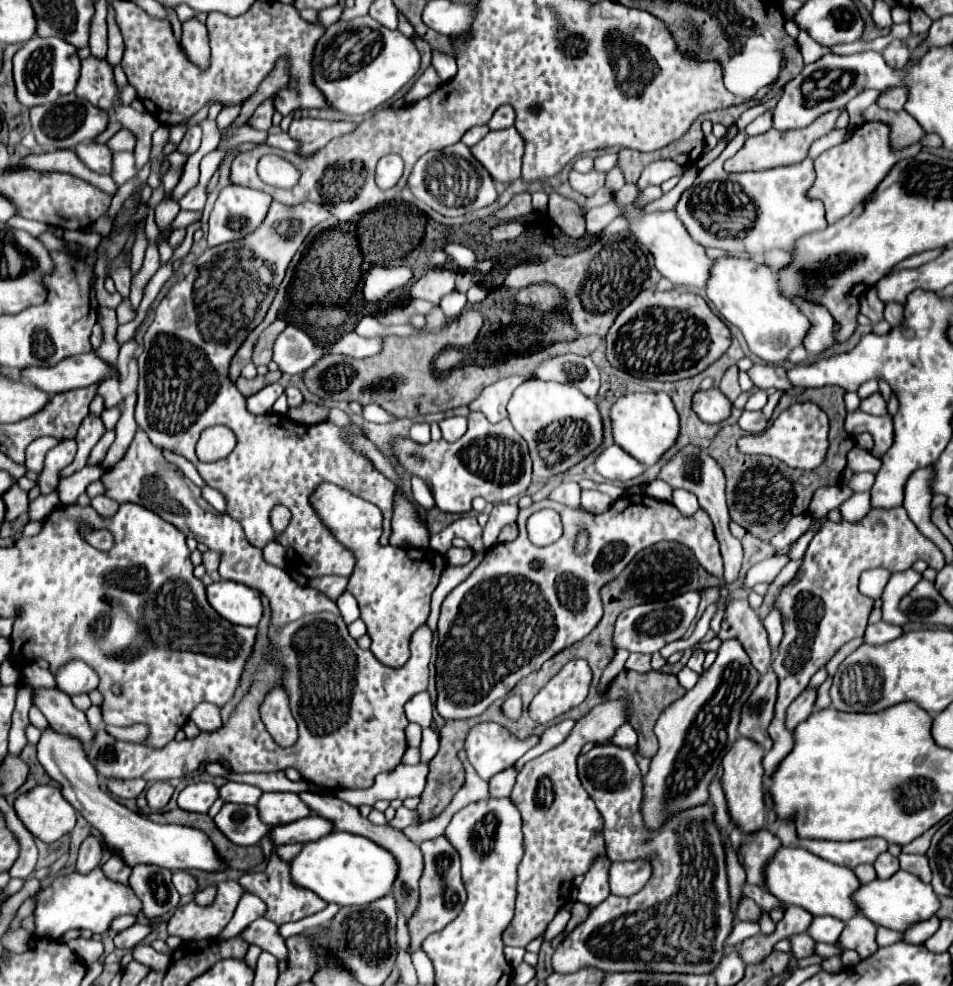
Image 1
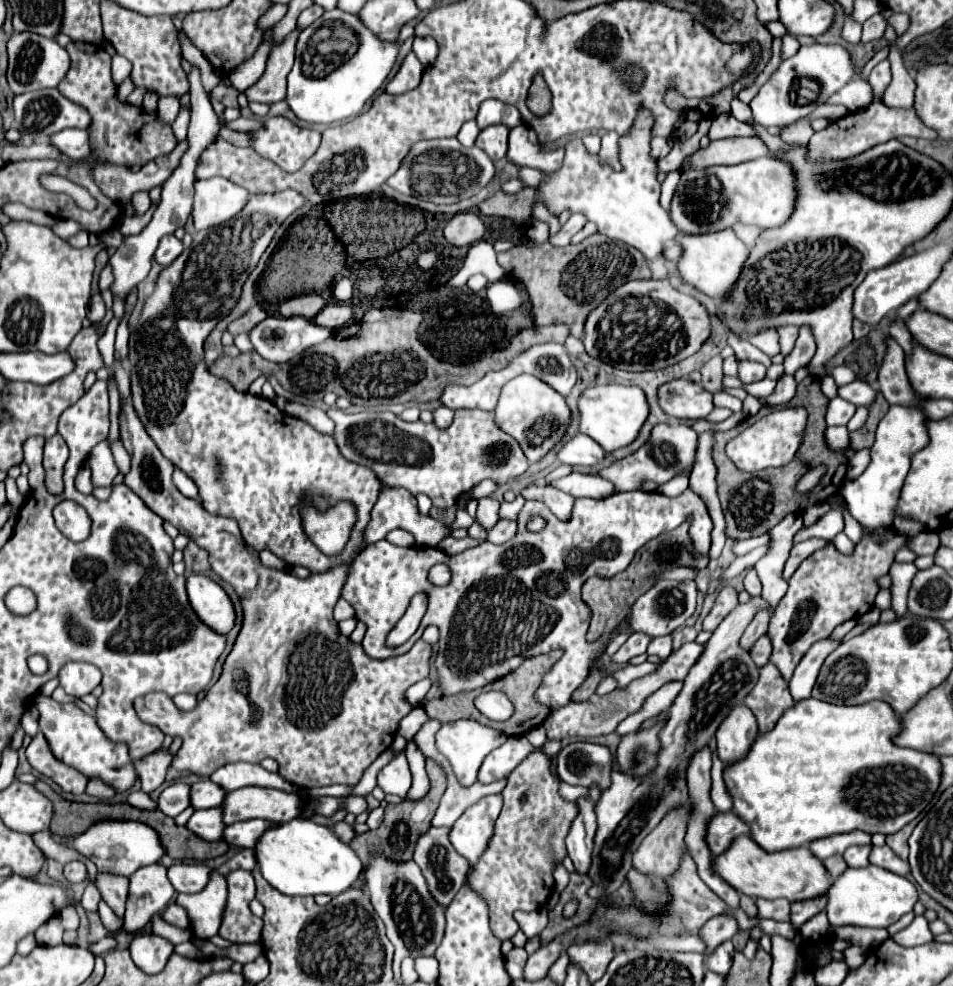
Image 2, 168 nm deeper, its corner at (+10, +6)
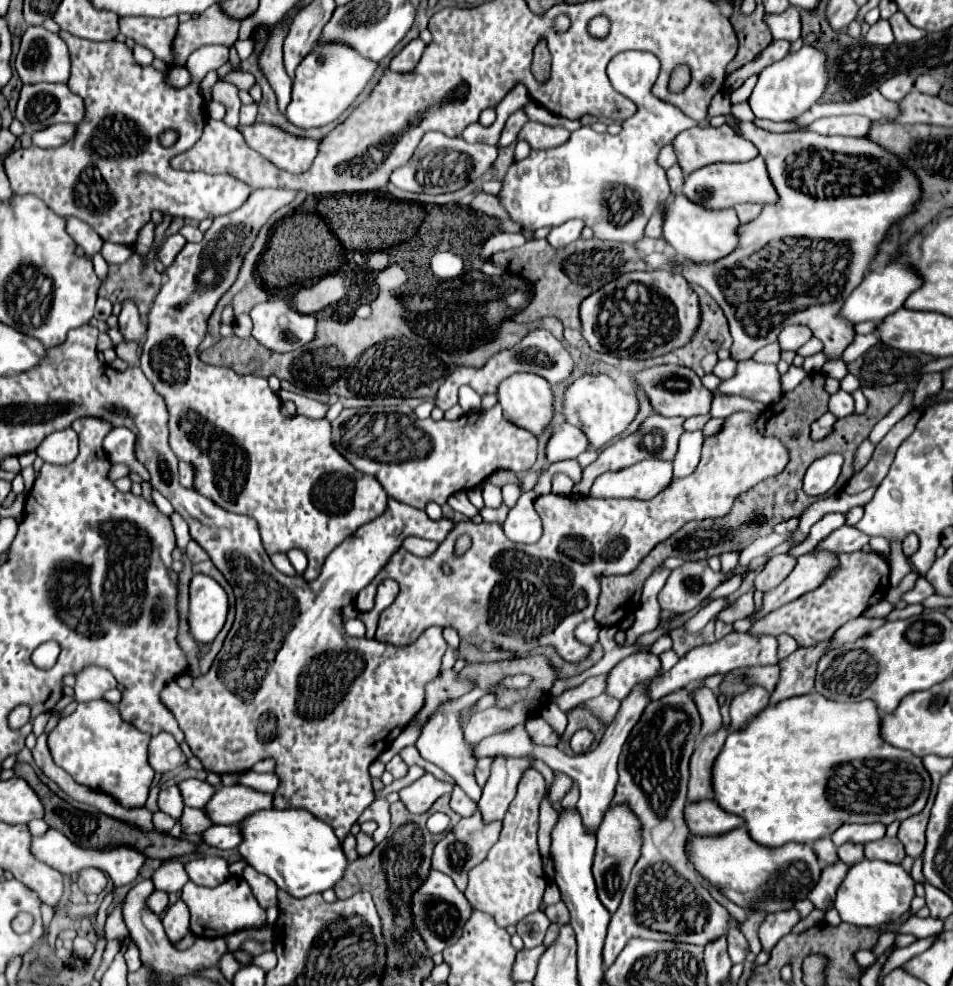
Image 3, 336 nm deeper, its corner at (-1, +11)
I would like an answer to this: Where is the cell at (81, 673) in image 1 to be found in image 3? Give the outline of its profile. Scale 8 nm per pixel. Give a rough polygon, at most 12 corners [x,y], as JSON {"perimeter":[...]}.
{"perimeter":[[86,666],[76,674],[76,700],[90,702],[116,688],[116,678]]}

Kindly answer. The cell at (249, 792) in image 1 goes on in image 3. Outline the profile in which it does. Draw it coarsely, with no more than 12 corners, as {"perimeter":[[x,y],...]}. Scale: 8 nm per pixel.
{"perimeter":[[206,780],[178,786],[184,804],[204,808],[218,790]]}

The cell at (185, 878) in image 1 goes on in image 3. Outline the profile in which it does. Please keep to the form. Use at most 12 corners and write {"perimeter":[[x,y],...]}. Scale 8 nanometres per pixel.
{"perimeter":[[220,856],[194,858],[186,866],[190,880],[214,888],[230,872]]}

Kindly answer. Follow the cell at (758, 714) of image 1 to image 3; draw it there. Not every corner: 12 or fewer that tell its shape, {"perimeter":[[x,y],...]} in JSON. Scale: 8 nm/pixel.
{"perimeter":[[828,642],[798,648],[778,662],[772,706],[814,692],[816,664]]}

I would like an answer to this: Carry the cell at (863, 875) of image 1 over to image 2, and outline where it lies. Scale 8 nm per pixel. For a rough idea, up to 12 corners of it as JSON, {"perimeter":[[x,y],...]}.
{"perimeter":[[841,855],[823,861],[831,879],[839,877],[847,865]]}

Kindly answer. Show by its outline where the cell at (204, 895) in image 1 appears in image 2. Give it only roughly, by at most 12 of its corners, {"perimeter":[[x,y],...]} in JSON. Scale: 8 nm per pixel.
{"perimeter":[[217,871],[201,893],[177,895],[199,939],[217,935],[227,881]]}

